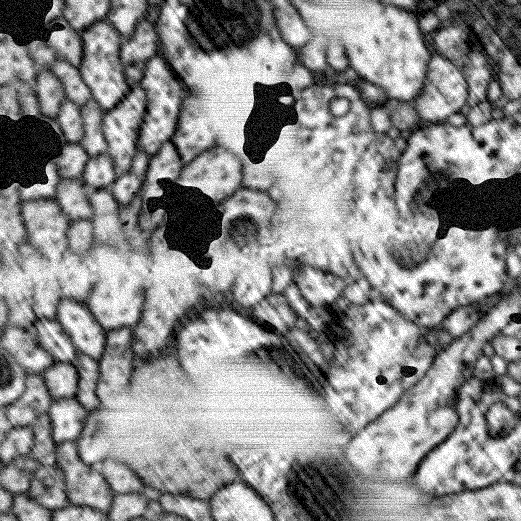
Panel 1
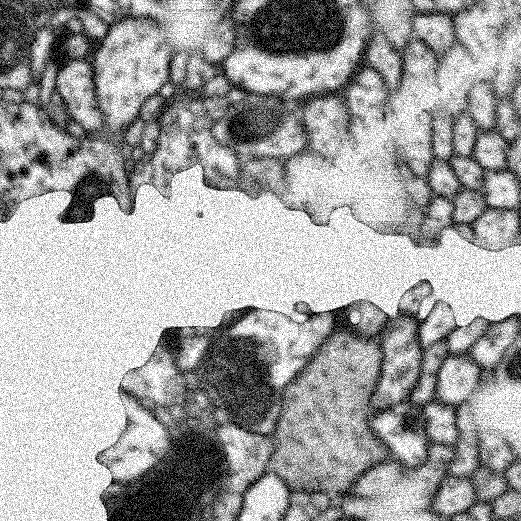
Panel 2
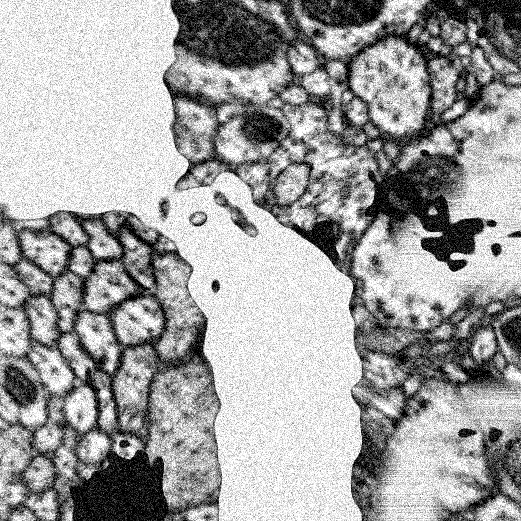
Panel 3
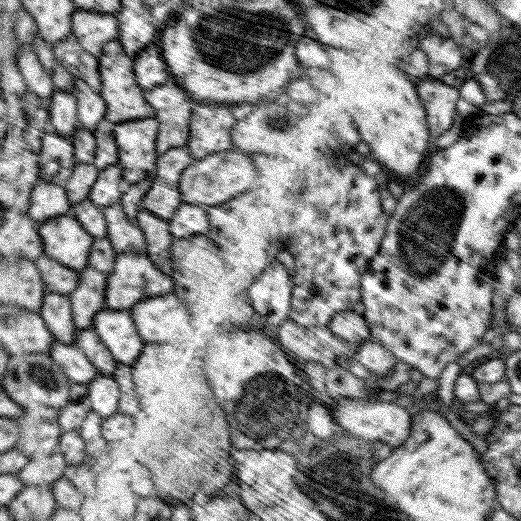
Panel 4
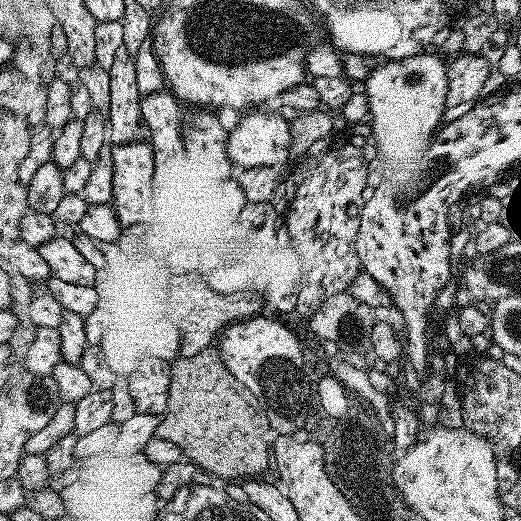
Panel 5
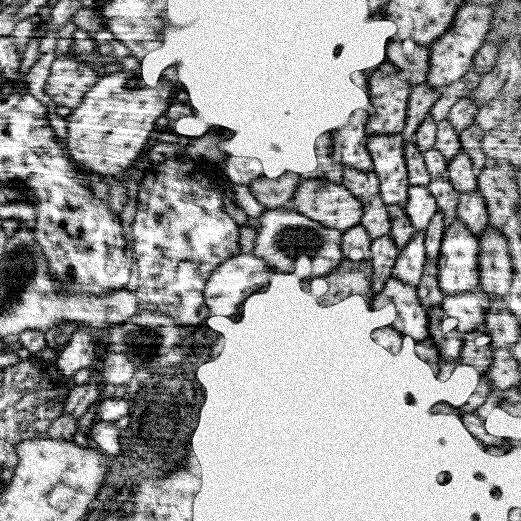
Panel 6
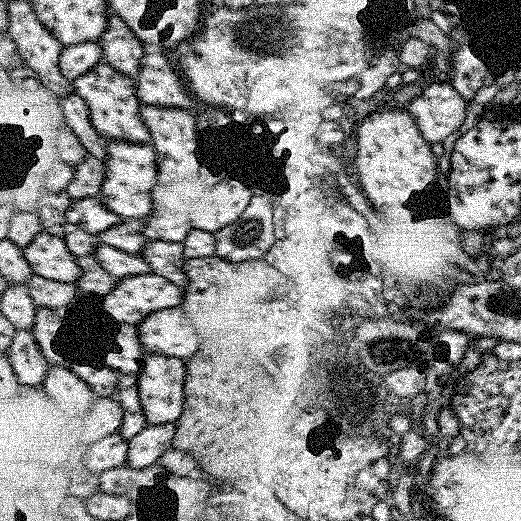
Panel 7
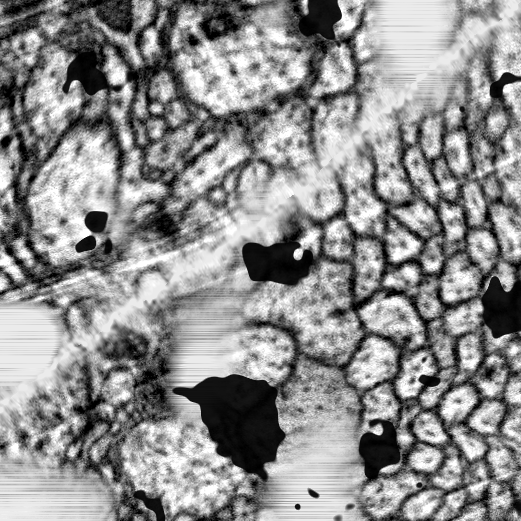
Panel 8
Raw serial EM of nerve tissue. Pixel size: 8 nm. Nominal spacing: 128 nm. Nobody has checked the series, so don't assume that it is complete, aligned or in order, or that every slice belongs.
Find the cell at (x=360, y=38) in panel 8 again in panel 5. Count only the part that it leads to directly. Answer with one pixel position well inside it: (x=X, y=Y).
(x=135, y=24)

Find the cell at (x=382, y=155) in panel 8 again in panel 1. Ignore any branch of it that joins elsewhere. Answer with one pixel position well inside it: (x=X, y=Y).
(x=123, y=123)

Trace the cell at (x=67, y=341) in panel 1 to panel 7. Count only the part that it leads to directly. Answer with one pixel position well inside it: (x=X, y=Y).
(x=103, y=380)

